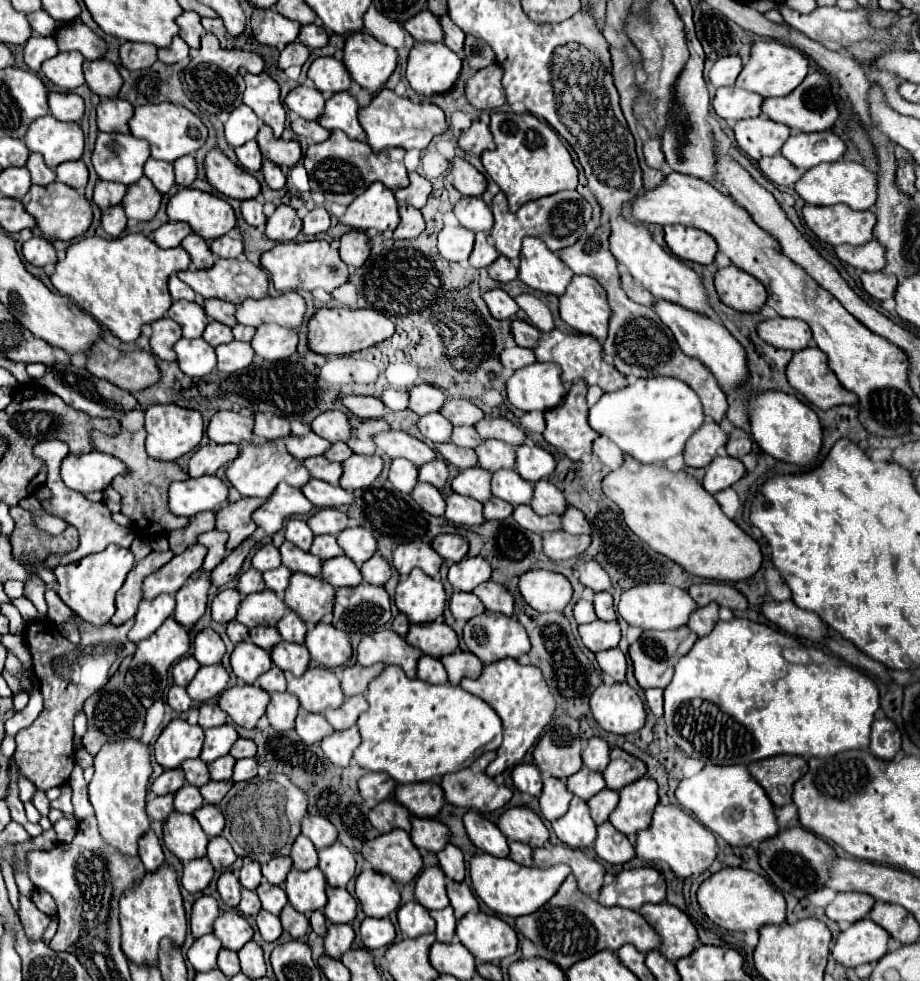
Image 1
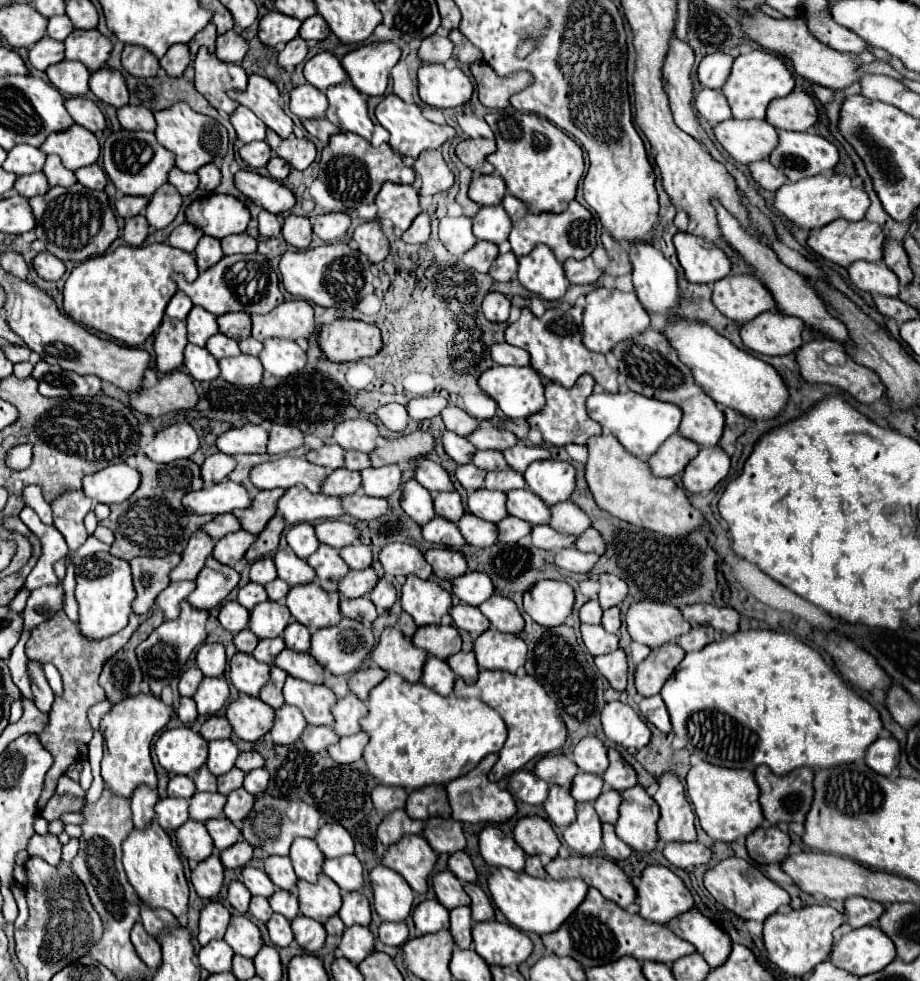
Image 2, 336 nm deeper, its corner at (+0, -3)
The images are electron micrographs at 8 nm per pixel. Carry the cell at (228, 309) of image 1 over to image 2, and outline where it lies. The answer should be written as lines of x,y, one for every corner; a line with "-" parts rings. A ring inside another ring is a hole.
248,313
220,315
218,325
220,325
220,333
224,333
226,337
232,337
236,341
250,337
250,329
252,329
252,321
250,321

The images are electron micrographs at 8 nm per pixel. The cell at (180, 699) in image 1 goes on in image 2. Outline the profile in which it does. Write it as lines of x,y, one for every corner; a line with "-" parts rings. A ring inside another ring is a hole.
180,697
180,705
176,709
176,715
182,723
192,723
196,717
198,717
198,711
196,711
196,703
192,697

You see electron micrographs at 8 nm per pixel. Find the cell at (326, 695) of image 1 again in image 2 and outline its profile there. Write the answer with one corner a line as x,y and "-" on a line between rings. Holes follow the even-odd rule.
286,677
284,699
288,705
296,705
310,725
334,723
330,707
336,703
336,695
326,685
314,685
308,681

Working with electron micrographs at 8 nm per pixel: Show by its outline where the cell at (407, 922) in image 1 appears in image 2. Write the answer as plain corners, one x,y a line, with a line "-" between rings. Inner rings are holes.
428,899
428,901
422,901
414,913
412,913
412,919
414,919
414,927
426,935
426,933
436,933
440,929
448,929
450,925
450,917
448,917
448,909
444,905
440,905
436,899

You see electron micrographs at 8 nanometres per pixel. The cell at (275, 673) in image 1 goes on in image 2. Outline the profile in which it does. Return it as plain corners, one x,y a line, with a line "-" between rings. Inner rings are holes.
272,667
272,677
270,681
260,689
260,699
264,703
268,703
272,709
278,709
284,705
284,697
282,697
282,685
284,685
284,679
288,675
278,669
278,667

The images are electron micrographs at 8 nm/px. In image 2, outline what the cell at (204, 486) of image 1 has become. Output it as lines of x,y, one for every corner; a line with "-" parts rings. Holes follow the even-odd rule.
228,479
212,487
204,487
200,491
186,493
182,505
184,509
198,515
204,513
220,515
220,513
232,513
236,509
246,509
250,505
250,495
242,485
232,483

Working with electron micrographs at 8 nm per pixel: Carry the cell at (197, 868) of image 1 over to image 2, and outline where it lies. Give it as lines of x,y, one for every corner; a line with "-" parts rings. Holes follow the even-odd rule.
214,851
206,861
196,865
190,881
200,897
210,899
210,897
218,895
222,881
224,881
224,865
218,859
218,851

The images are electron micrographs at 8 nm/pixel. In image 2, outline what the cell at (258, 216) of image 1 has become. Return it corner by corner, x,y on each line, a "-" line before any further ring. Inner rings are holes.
260,211
260,215
258,215
258,231
260,231
260,235
274,237
274,235
280,233
280,229
282,229
282,223
278,221
278,215
268,213
268,211

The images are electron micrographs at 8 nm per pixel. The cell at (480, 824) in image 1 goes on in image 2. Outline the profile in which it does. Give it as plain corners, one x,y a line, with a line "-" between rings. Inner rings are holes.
486,827
478,835
480,855
492,867
508,867
512,871
524,869
524,851
512,837
506,837
498,827

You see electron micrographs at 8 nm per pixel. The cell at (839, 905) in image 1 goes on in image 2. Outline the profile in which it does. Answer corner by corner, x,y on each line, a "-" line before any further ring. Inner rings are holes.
850,897
844,903
846,915
848,915
848,923
852,929
864,927
864,925
876,925
880,915
884,913
884,905
864,899
864,897

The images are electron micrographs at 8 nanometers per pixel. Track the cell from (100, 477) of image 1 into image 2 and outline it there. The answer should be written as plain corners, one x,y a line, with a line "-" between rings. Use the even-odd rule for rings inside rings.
126,463
108,465
106,469
84,477
82,491
98,503
122,503
126,501
136,487
140,485
140,473

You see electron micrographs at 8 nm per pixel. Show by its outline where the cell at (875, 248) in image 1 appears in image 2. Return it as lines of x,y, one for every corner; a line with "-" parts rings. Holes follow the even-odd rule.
854,261
848,267
848,275
850,281
862,291
880,293
888,297
898,295
898,277
882,261

